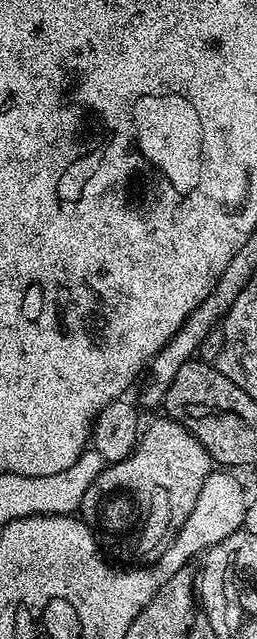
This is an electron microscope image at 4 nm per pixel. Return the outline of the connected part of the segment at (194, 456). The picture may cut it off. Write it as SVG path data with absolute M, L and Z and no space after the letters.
M173 418L161 419L141 429L134 452L128 454L128 458L115 464L107 463L100 478L96 478L96 482L92 482L88 488L88 494L84 494L80 509L87 521L93 522L99 529L102 527L112 539L118 540L118 552L126 559L123 561L134 566L153 565L164 554L164 550L168 550L184 526L188 514L192 514L192 506L196 506L196 498L200 498L200 490L212 471L208 450L198 437Z

